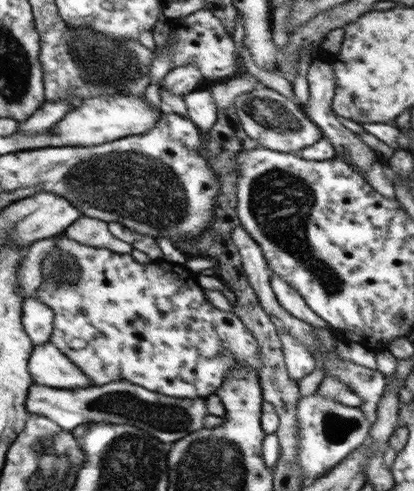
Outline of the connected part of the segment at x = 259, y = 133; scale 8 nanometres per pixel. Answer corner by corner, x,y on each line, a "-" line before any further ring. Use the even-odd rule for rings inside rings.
266,86
255,87
249,93
241,94
236,102
236,110
243,130
249,137
258,141
258,145
267,149
285,153
296,153
313,145
322,138
323,132
315,123
311,123
300,104

